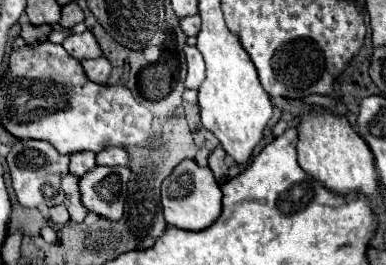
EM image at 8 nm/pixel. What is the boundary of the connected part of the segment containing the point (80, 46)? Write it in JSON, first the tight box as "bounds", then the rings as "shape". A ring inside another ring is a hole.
{"bounds":[63,30,103,60],"shape":[[[85,30],[83,34],[71,34],[63,40],[63,48],[77,60],[85,60],[85,58],[99,58],[103,56],[103,50],[97,42],[97,38],[93,36],[93,32]]]}

